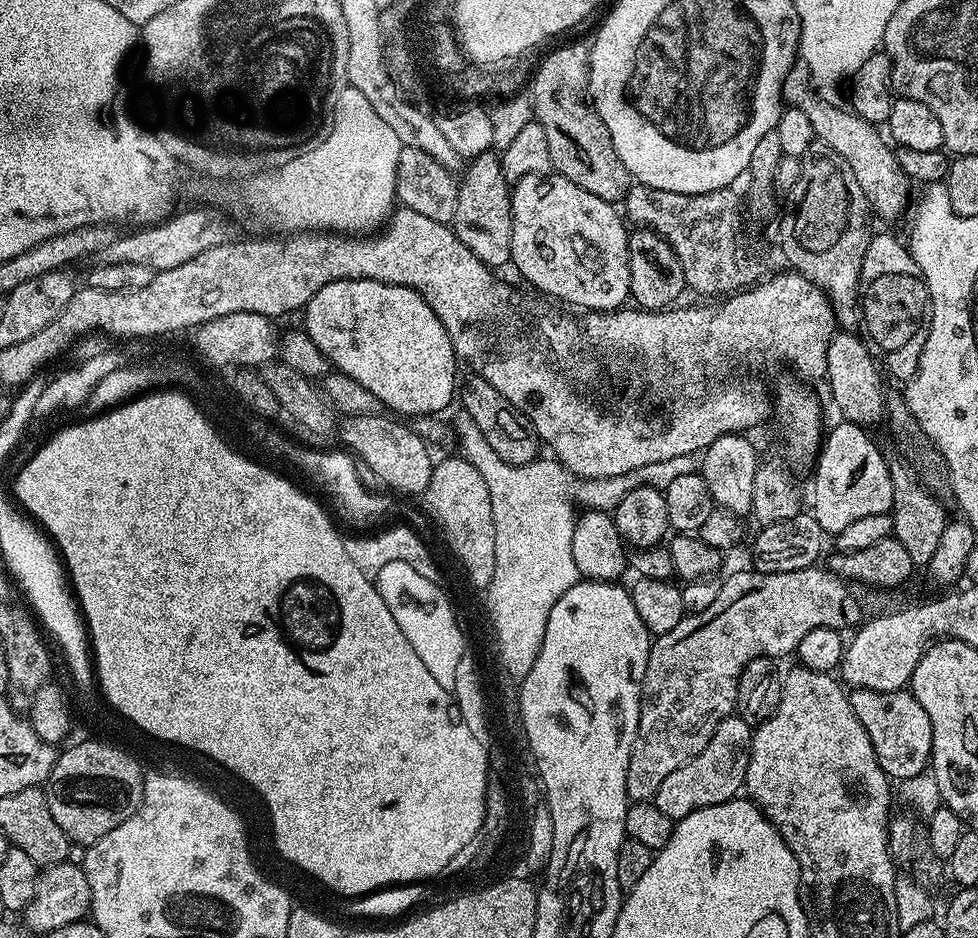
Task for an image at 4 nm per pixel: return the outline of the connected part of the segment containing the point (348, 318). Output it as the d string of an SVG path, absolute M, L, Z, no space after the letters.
M377 280L330 282L330 286L322 286L322 290L310 298L304 312L303 331L307 332L314 346L326 354L333 369L345 372L354 378L354 382L362 382L362 386L366 386L366 390L370 390L370 394L374 394L385 409L393 408L401 412L396 413L401 417L415 418L436 416L451 400L453 403L458 392L456 349L452 347L452 340L434 310L430 310L414 289L404 288L401 284L383 284Z

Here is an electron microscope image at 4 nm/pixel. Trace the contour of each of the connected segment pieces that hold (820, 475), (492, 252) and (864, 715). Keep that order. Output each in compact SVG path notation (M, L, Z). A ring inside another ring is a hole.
M840 422L837 428L827 429L826 435L823 437L820 451L815 457L814 463L816 463L816 481L812 484L812 507L810 507L810 513L817 520L821 530L825 534L837 534L844 530L846 526L849 526L852 522L857 522L860 518L869 517L870 514L882 514L883 512L891 513L892 499L894 498L894 486L892 485L892 479L890 478L890 464L889 461L884 461L884 456L880 453L880 448L867 436L865 429L858 424L850 424L847 422Z
M489 150L471 157L458 180L458 210L455 219L456 237L487 268L499 270L512 259L512 194L510 182L502 174L499 155Z
M853 687L848 701L870 738L870 746L874 746L878 766L882 766L889 781L903 782L925 772L932 759L930 714L922 710L911 691L883 692Z

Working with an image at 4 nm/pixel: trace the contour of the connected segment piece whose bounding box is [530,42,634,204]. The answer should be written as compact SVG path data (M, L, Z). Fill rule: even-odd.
M568 42L561 43L549 54L548 57L541 59L535 65L534 75L530 80L530 87L536 93L536 105L544 106L544 110L539 110L535 123L542 126L542 130L546 130L546 142L550 142L550 158L552 159L553 169L559 175L570 178L570 182L574 182L578 186L582 186L582 190L590 190L590 194L602 198L606 202L616 204L623 201L628 195L628 189L632 187L634 181L632 175L626 170L626 166L622 166L622 158L618 158L618 150L614 150L614 142L610 138L609 131L603 122L598 122L598 118L592 118L594 114L590 114L590 110L584 110L584 106L590 102L588 97L588 75L590 74L590 58L592 57L589 45L582 42L572 42L572 50L568 50ZM574 82L574 90L570 94L574 94L574 108L570 110L552 110L552 102L556 102L558 98L562 100L562 96L558 96L556 92L560 92L560 84L562 88Z

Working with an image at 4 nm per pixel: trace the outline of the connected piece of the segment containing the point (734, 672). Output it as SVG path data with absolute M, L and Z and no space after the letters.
M811 566L809 568L796 569L793 572L786 573L764 573L755 570L748 572L736 572L732 577L725 579L720 585L718 596L706 610L701 613L687 613L682 618L682 622L678 622L678 626L674 626L674 630L670 630L666 634L655 637L651 641L648 649L648 665L646 666L646 674L644 681L640 684L640 717L638 718L638 730L634 738L634 746L630 750L630 766L626 770L626 790L628 791L628 799L632 802L648 802L655 797L658 786L662 786L662 778L666 778L666 774L674 774L674 770L678 770L678 766L682 766L686 762L690 762L690 758L694 758L706 746L706 742L710 742L710 738L714 738L714 730L718 730L727 716L733 715L736 707L736 691L738 690L738 678L742 674L744 667L754 658L759 656L771 656L773 658L781 658L787 652L795 653L800 647L802 638L806 638L806 634L810 634L810 630L818 630L819 628L834 628L837 630L845 630L844 628L855 629L865 618L871 617L873 614L879 613L884 607L884 600L877 589L867 584L857 584L840 579L839 576L833 574L830 570L825 570L820 566Z

